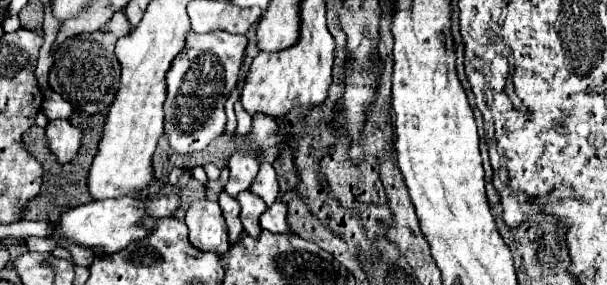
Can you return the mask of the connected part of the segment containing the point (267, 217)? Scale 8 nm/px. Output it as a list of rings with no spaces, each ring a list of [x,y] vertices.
[[[276,201],[272,207],[268,207],[260,217],[260,225],[272,233],[290,233],[290,227],[286,223],[286,205]]]

